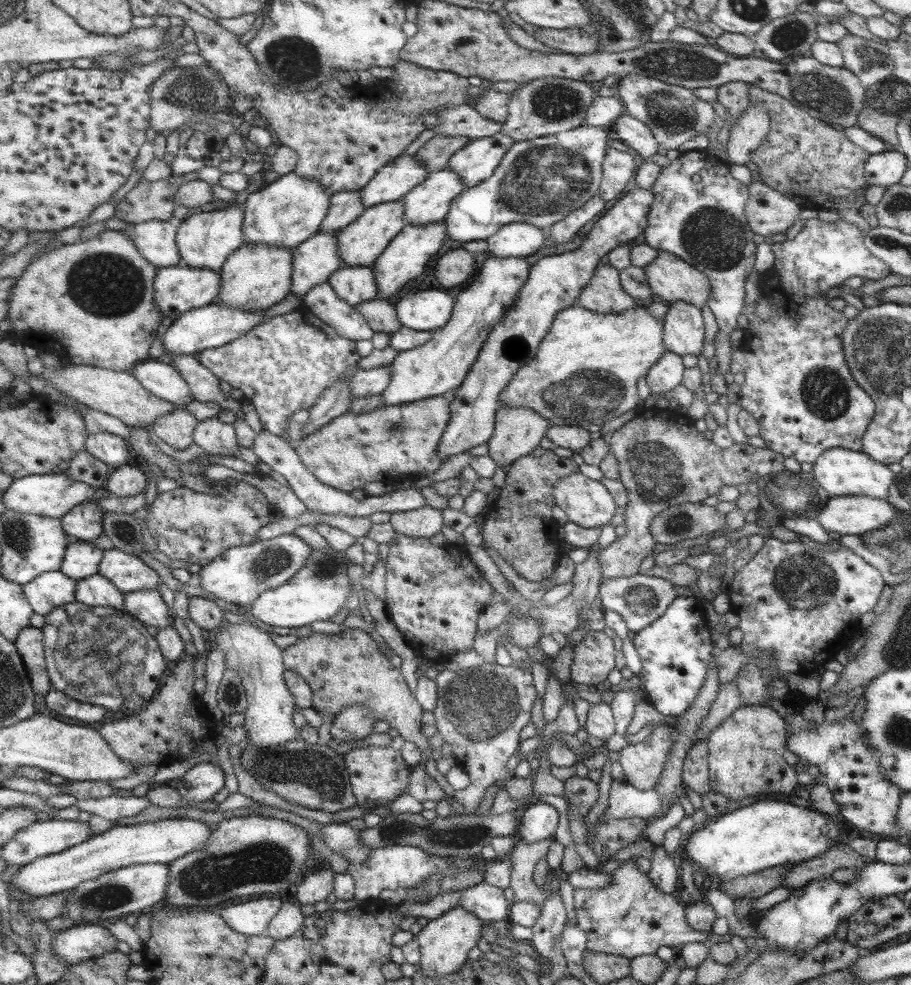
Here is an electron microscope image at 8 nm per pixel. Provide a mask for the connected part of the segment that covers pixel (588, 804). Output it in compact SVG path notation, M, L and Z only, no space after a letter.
M573 775L565 781L565 792L570 804L580 816L592 814L592 807L600 802L600 782L592 782L592 778L580 778Z

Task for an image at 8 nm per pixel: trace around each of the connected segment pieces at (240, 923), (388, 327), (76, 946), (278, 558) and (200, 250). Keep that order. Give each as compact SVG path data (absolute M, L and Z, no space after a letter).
M259 898L219 909L227 925L239 934L260 936L267 933L268 925L279 912L283 902L274 898Z
M376 298L356 304L355 310L368 322L370 329L374 332L392 336L403 328L403 324L399 322L394 301Z
M99 923L76 924L58 932L54 948L72 966L114 952L118 948L118 938L109 927Z
M281 534L270 540L258 538L252 544L232 547L223 552L210 564L202 567L195 582L222 600L248 608L267 590L286 585L307 564L313 551L304 539L294 534Z
M233 205L219 211L202 211L178 223L178 246L182 256L180 265L220 271L227 259L246 243L243 234L246 215L243 210L242 206Z

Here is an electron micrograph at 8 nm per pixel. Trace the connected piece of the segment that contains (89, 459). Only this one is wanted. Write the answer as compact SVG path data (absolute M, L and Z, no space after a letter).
M80 452L72 461L71 469L67 475L74 480L84 481L95 487L102 487L104 482L110 480L115 468L108 463L98 460L90 452Z

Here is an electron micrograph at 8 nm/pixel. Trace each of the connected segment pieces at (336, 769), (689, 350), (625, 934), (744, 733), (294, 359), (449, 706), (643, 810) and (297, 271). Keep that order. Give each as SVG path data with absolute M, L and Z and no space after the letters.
M298 738L262 748L247 741L241 752L241 767L258 780L264 789L292 805L331 813L357 805L350 787L349 772L344 767L342 750L337 751L320 742L309 743Z
M655 299L648 307L648 312L655 319L664 322L666 352L700 356L704 346L704 322L700 308L682 300L671 304Z
M634 857L625 860L612 872L604 888L577 888L573 892L573 898L578 928L586 934L587 938L586 951L616 954L631 959L642 955L656 955L656 950L660 946L670 946L677 950L681 945L688 943L708 943L708 937L712 933L692 930L687 922L687 905L682 904L673 895L658 890L651 877L640 871Z
M742 706L718 728L712 729L708 736L709 779L713 793L720 793L738 803L749 796L771 793L784 794L787 799L796 792L796 770L784 760L784 722L772 708Z
M298 309L265 320L250 333L244 334L235 341L229 342L220 348L204 350L200 354L200 364L203 364L216 378L228 382L231 388L242 390L245 397L255 406L264 430L281 433L286 426L286 421L300 409L310 410L311 406L319 400L327 386L336 381L351 369L360 356L356 354L355 340L340 335L335 328L328 328L323 320L311 312L299 312Z
M485 663L458 673L444 669L435 682L438 697L433 713L438 732L443 742L450 744L457 766L462 767L470 777L470 785L464 791L455 791L453 798L465 808L464 813L475 814L486 790L496 782L510 778L506 762L516 754L520 732L530 724L532 708L538 698L532 674L512 665L504 667L497 663Z
M614 780L610 790L609 804L603 813L603 820L609 820L609 818L655 818L655 814L661 813L663 807L664 802L660 799L660 794L655 789L637 790L627 782L621 783Z
M319 232L291 250L294 259L292 294L304 296L313 286L329 280L333 272L344 266L338 254L337 232Z

